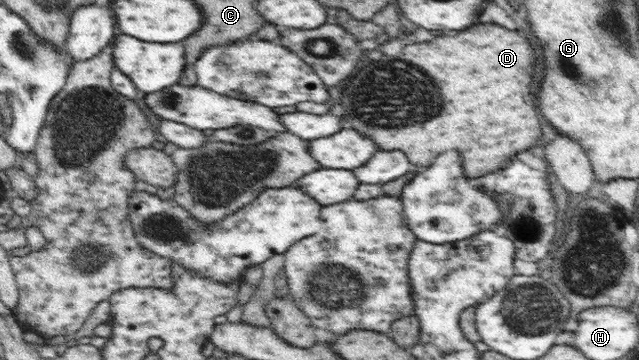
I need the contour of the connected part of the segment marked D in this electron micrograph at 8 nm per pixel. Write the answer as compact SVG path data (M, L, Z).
M484 23L452 37L442 35L430 43L408 45L398 55L402 61L390 63L395 60L394 57L383 55L382 58L381 61L374 61L374 81L370 81L370 63L359 63L356 71L350 75L352 79L348 85L340 91L340 99L348 125L352 125L356 131L362 131L362 135L370 135L370 139L374 139L374 143L384 151L400 149L408 155L410 163L428 167L440 153L458 149L466 175L474 179L494 173L504 163L508 163L516 151L534 147L542 137L534 101L536 97L532 91L536 57L532 45L522 35L518 35L518 31L510 31L494 23Z

